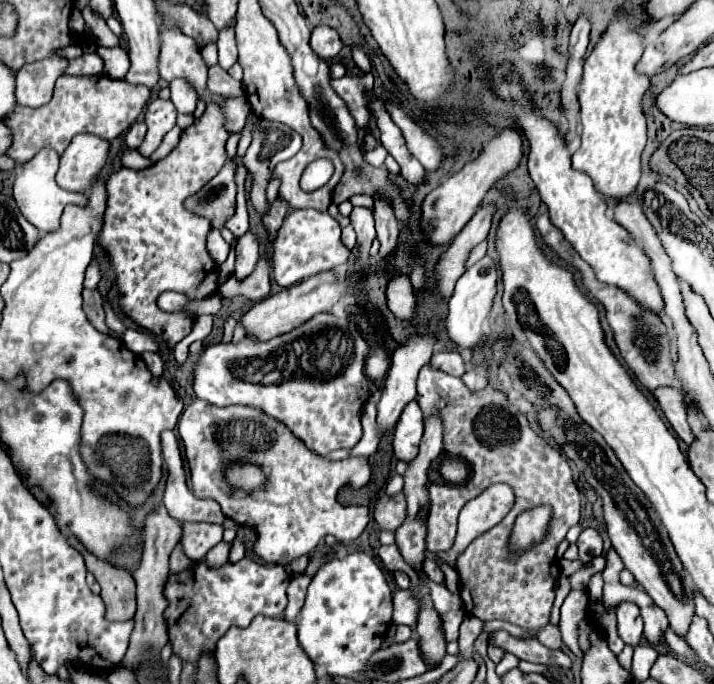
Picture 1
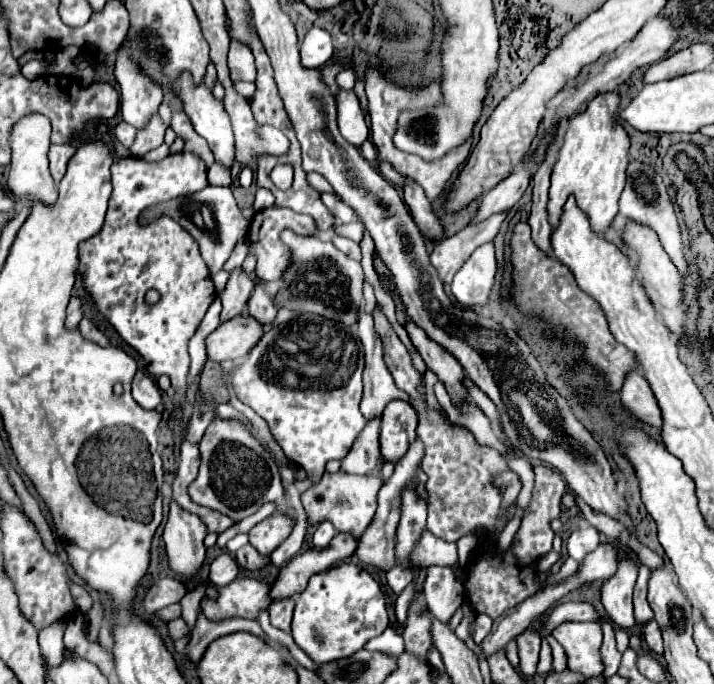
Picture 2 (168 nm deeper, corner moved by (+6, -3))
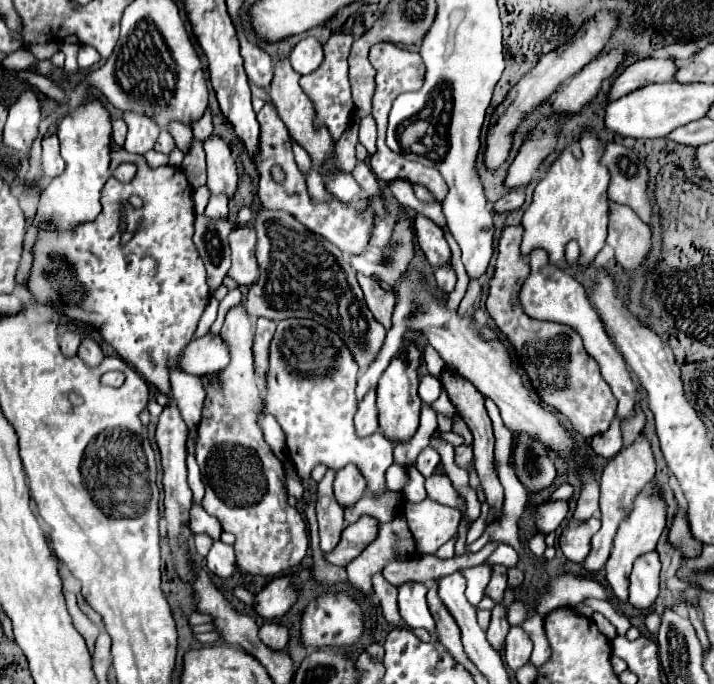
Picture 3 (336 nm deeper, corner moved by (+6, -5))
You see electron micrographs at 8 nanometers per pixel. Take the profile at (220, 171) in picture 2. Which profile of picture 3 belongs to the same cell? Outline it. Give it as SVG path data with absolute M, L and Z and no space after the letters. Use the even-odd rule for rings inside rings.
M201 186L197 190L193 190L193 198L195 198L195 212L203 212L207 202L209 202L209 196L211 196L211 190L207 186Z

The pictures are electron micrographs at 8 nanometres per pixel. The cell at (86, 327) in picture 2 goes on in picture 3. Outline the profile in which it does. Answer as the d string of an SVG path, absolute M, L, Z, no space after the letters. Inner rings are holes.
M83 338L81 344L79 344L79 352L77 354L89 366L97 366L103 360L103 350L101 350L101 346L93 338Z

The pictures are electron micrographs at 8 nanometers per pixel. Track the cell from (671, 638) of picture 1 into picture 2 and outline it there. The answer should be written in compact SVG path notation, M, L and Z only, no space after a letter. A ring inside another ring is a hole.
M649 620L645 624L643 638L645 638L645 642L647 642L647 646L653 654L657 654L657 656L663 654L663 638L661 638L661 632L659 632L659 626L657 626L655 620Z

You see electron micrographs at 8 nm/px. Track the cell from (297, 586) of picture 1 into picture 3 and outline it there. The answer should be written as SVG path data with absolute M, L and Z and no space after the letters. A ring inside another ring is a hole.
M265 622L261 626L261 640L265 640L265 644L269 644L269 648L283 650L289 642L289 628L279 622Z

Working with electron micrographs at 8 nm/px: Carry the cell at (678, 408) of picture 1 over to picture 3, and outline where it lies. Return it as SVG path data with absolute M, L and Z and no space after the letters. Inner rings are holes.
M531 250L529 254L529 264L531 264L531 274L529 278L525 280L523 288L521 288L521 294L519 294L519 300L525 308L525 312L537 320L553 320L553 322L559 322L559 324L567 324L567 326L573 326L581 338L583 338L583 344L585 344L585 350L589 352L589 356L593 356L601 368L601 374L605 378L605 382L611 386L619 406L617 406L617 416L615 420L611 422L609 430L603 432L603 434L597 434L593 440L591 440L591 448L599 454L599 456L605 456L605 458L613 458L621 448L623 448L623 436L621 436L621 422L627 420L629 416L633 418L637 412L635 412L635 404L639 402L639 392L637 392L637 382L633 380L633 374L629 372L623 356L617 352L617 348L613 346L613 342L609 340L609 336L605 334L603 330L603 324L599 322L599 314L595 312L595 308L591 306L587 294L585 294L585 288L581 282L577 282L573 278L571 272L567 270L561 270L557 268L555 264L549 262L549 256L545 250Z

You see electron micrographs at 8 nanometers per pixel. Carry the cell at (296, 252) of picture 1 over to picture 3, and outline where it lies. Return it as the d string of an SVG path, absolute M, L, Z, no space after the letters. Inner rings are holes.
M253 224L237 226L233 234L229 236L231 240L231 270L229 276L237 284L251 286L257 280L259 274L259 264L255 256L255 244L257 244L257 232Z

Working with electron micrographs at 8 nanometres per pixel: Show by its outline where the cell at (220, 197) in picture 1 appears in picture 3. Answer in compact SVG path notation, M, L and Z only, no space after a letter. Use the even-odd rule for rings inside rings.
M205 214L195 216L195 234L193 242L199 250L201 260L207 268L207 284L217 288L225 274L231 268L231 246L229 246L229 234L235 230L233 222L229 218L207 218Z

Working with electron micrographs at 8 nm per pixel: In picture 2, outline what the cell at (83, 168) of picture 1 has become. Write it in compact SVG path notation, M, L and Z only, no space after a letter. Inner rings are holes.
M51 144L49 148L49 162L51 162L51 174L55 184L61 182L63 174L65 174L65 166L69 162L69 158L73 156L75 146L73 144Z

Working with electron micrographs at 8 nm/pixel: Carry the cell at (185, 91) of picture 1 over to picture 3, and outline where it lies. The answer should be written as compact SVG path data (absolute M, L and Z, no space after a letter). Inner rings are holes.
M197 138L191 140L189 152L185 154L181 168L185 170L193 188L199 188L199 186L205 184L205 180L207 180L207 176L205 176L205 152L203 152L201 140L197 140Z

